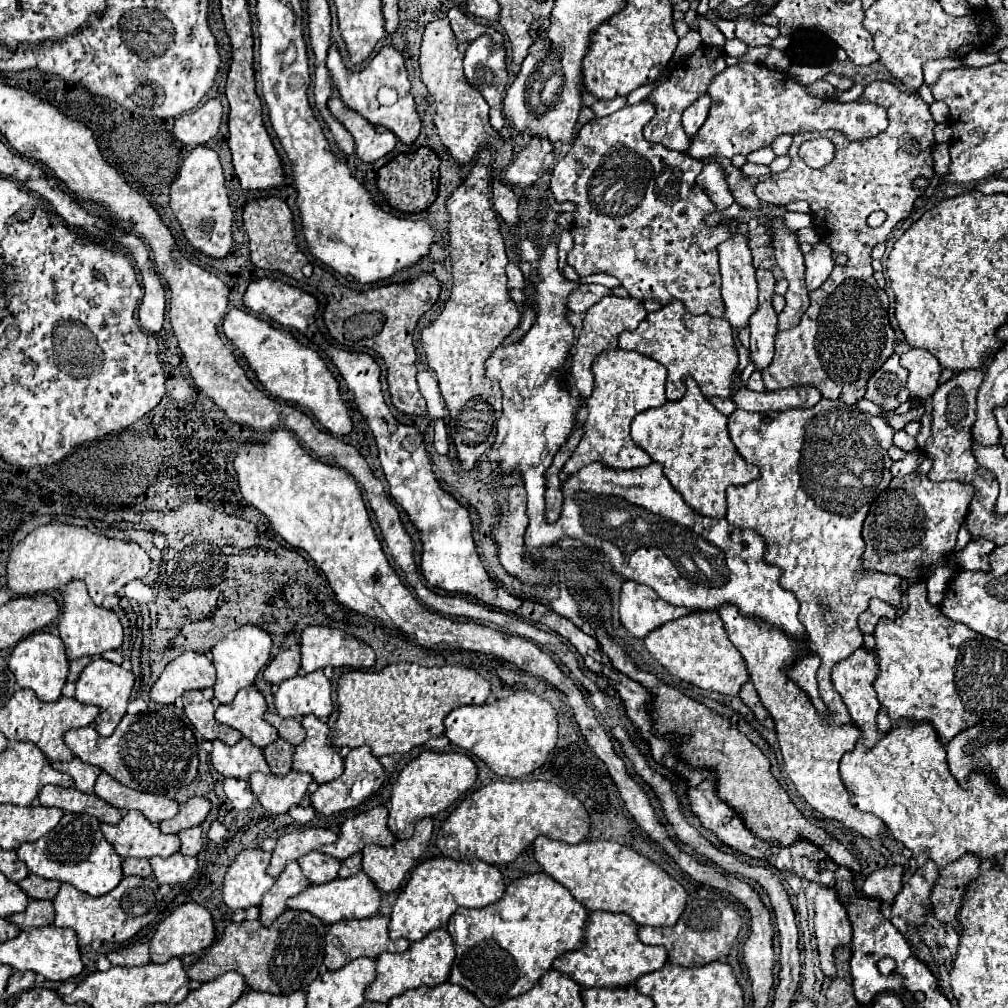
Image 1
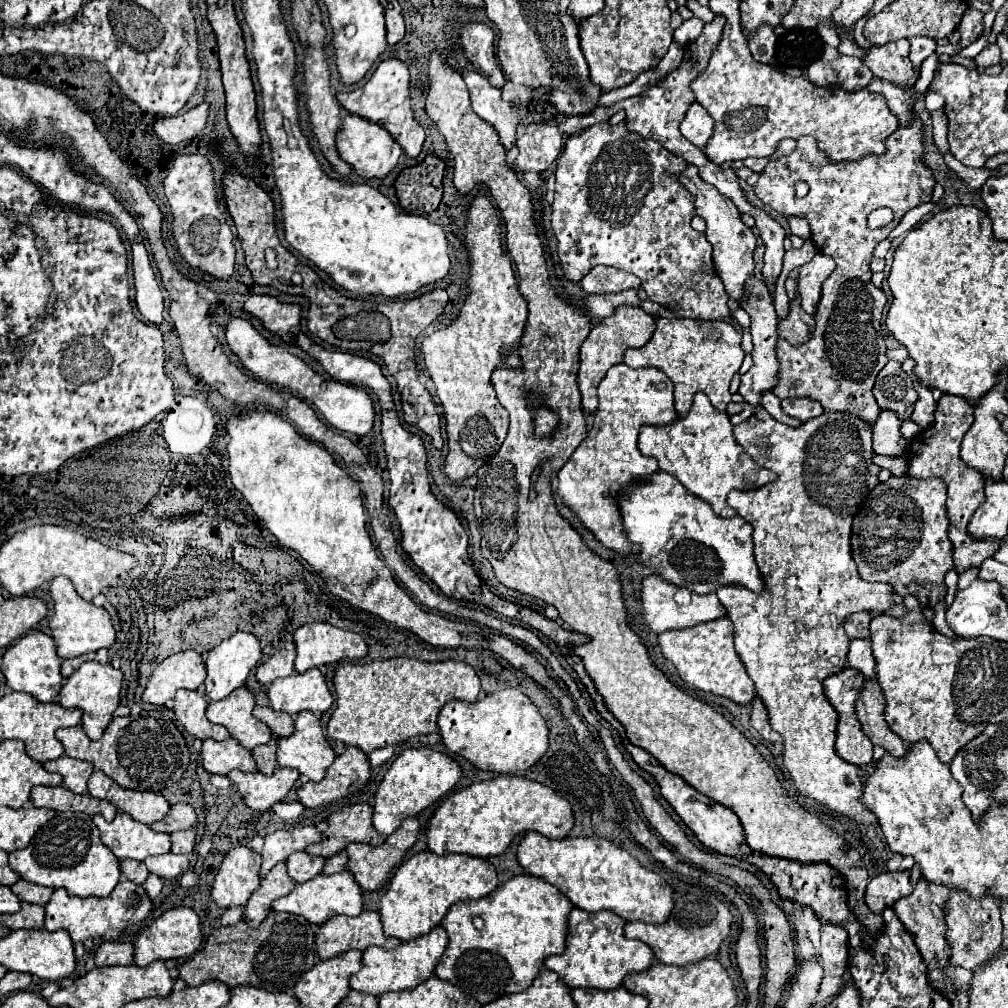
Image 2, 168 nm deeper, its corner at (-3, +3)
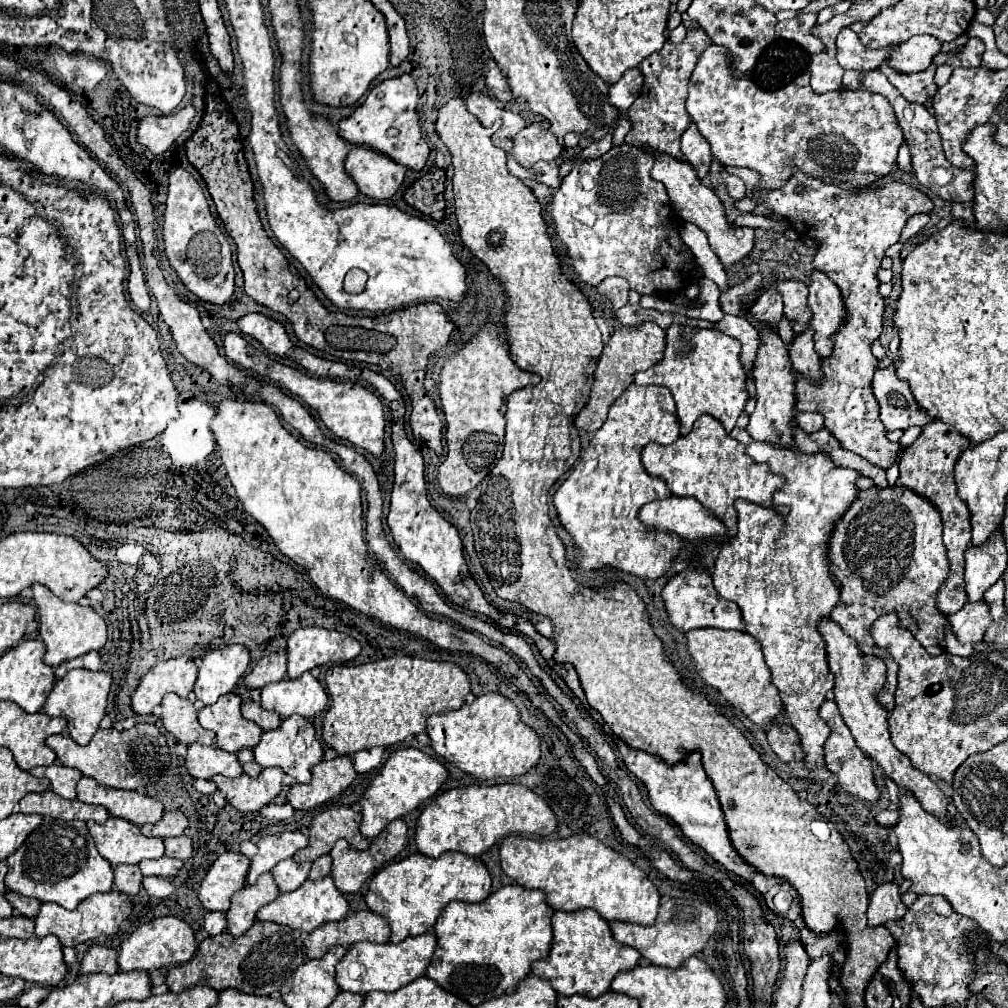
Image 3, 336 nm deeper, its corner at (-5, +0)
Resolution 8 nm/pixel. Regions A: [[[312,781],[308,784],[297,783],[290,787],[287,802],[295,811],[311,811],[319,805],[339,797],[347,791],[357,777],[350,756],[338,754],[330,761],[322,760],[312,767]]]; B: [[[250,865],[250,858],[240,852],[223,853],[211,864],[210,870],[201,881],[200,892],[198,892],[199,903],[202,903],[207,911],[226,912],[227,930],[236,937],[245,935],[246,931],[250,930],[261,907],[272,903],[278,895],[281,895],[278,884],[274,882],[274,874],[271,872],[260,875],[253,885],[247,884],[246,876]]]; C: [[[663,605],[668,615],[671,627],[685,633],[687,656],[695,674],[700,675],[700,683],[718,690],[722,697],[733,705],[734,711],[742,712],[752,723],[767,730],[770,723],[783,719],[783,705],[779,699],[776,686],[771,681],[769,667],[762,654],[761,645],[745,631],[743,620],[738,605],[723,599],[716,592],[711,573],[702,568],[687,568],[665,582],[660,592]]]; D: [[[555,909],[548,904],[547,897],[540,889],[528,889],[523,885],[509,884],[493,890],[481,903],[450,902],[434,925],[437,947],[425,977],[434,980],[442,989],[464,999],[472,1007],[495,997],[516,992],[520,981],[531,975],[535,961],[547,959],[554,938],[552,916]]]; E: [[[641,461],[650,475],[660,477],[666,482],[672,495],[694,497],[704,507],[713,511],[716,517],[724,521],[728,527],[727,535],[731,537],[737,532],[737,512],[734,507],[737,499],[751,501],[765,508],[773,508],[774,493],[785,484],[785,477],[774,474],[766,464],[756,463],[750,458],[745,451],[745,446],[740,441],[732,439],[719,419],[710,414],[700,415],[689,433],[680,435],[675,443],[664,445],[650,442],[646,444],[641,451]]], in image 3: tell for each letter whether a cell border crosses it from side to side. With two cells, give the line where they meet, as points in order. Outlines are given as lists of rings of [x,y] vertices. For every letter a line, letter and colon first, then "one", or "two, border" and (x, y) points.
A: one
B: two, border (247, 884), (232, 896), (226, 912)
C: two, border (744, 630), (701, 627), (688, 630), (685, 633)
D: one
E: one

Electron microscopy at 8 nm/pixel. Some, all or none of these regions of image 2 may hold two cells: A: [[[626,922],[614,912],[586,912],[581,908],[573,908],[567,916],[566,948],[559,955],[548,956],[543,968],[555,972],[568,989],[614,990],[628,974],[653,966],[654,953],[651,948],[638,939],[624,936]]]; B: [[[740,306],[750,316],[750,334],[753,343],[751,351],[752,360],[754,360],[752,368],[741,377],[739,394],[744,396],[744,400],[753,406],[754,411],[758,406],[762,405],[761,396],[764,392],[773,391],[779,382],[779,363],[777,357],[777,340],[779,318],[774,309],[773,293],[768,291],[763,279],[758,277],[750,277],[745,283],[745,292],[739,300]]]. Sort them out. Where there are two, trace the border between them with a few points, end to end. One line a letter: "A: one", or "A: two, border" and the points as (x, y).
A: one
B: one

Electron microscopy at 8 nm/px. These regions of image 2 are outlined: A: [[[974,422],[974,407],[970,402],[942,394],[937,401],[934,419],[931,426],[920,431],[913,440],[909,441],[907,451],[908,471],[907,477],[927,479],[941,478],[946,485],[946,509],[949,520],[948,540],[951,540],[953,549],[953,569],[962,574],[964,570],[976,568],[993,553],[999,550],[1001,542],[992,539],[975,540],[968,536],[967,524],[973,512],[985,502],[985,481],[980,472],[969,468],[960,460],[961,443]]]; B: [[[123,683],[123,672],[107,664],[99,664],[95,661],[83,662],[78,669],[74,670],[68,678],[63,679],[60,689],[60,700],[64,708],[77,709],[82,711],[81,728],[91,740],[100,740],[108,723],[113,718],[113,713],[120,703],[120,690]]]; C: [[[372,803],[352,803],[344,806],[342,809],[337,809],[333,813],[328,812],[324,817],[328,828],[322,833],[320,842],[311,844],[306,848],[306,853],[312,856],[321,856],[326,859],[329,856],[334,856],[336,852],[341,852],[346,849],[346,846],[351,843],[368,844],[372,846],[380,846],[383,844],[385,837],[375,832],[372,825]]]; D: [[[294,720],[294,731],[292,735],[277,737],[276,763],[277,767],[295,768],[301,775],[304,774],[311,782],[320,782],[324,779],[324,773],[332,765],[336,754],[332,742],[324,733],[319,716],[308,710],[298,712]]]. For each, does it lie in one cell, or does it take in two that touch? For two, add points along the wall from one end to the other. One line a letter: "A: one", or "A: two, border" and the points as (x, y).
A: one
B: one
C: one
D: one

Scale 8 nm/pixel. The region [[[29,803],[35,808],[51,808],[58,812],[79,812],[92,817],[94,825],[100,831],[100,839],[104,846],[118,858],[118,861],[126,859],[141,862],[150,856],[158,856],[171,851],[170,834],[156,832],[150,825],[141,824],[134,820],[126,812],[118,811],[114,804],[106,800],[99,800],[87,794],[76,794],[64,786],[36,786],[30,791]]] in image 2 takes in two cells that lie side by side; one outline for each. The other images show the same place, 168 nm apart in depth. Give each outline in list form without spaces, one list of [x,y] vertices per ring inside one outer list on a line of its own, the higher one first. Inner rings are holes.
[[[36,786],[30,791],[29,803],[35,808],[51,808],[58,812],[79,812],[94,816],[99,814],[107,821],[114,820],[118,810],[114,804],[87,794],[76,794],[64,786]]]
[[[119,811],[112,821],[95,814],[92,821],[100,831],[102,844],[118,861],[131,859],[141,862],[150,856],[171,851],[170,834],[156,832],[150,825],[141,824],[126,812]]]

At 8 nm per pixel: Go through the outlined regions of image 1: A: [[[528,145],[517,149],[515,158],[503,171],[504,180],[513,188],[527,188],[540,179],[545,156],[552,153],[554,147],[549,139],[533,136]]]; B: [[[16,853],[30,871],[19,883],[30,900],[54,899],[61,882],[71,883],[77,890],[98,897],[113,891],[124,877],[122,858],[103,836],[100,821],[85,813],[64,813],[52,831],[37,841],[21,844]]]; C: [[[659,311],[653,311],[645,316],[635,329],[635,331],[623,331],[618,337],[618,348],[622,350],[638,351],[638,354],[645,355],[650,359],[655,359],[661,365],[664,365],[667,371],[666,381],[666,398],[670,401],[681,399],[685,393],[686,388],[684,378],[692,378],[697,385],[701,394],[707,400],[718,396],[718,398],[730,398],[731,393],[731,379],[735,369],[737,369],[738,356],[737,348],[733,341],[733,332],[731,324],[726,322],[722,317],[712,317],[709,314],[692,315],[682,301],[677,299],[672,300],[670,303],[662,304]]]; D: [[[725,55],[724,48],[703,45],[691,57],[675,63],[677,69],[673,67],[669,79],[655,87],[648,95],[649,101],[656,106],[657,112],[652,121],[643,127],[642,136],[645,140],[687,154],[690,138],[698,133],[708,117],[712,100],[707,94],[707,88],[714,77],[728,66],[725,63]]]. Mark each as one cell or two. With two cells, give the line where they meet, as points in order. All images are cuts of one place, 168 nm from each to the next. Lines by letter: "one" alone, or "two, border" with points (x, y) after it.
A: one
B: two, border (30, 874), (34, 873), (42, 877), (54, 878), (60, 882)
C: one
D: two, border (706, 94), (701, 94), (681, 115), (682, 128), (689, 138)

